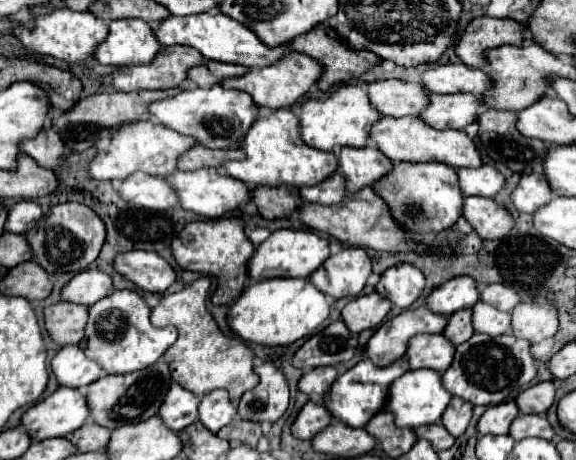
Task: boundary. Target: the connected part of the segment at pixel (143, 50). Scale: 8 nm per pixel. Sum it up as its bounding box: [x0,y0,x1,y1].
[94,18,160,66]

